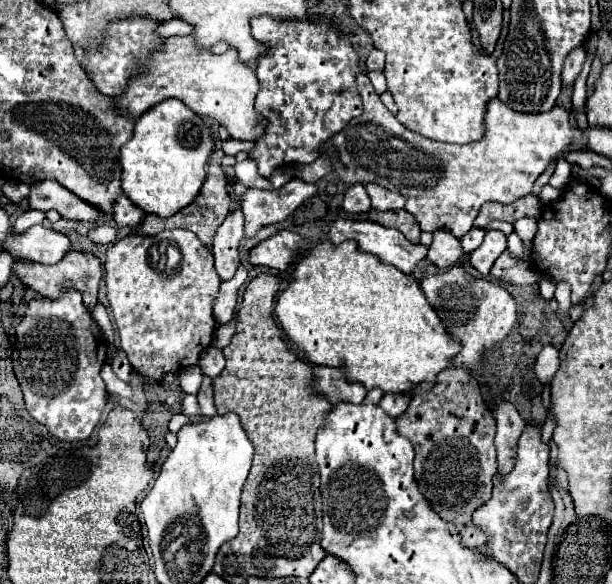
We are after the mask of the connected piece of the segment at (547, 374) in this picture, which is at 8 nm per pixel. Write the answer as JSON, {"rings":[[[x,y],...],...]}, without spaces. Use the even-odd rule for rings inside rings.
{"rings":[[[551,344],[542,348],[542,352],[536,358],[536,366],[534,372],[538,376],[538,380],[542,384],[548,384],[552,380],[552,376],[556,374],[556,368],[559,366],[559,351]]]}

